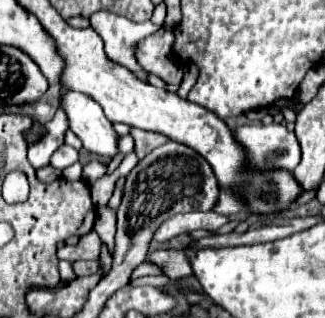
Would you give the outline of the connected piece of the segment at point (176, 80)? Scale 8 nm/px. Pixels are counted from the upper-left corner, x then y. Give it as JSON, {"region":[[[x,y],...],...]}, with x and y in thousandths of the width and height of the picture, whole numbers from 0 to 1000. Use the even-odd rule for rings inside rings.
{"region":[[[495,85],[477,110],[458,110],[415,148],[415,186],[428,204],[483,242],[495,242],[514,267],[551,267],[569,230],[563,198],[532,173],[532,97],[520,85]]]}

